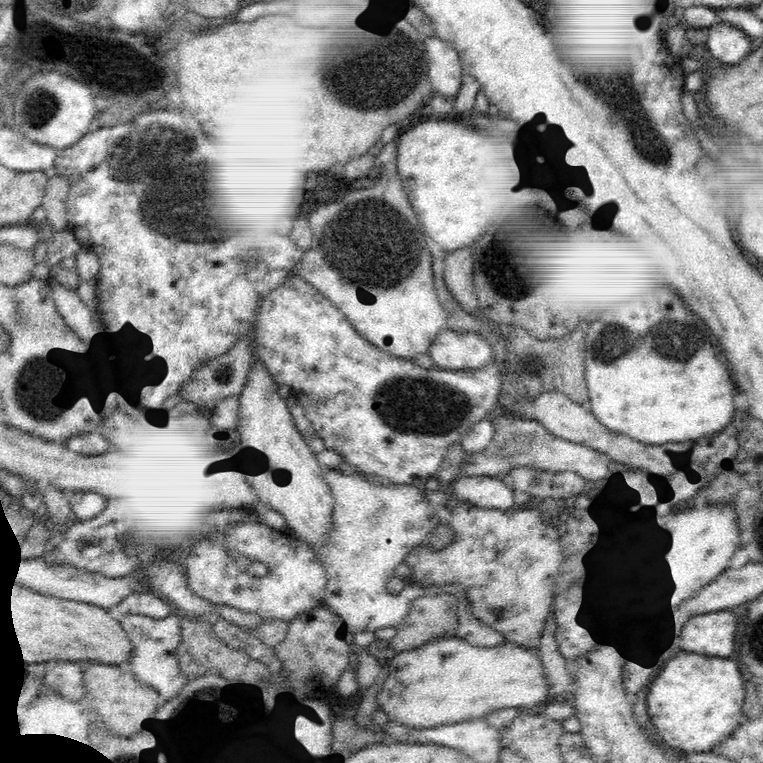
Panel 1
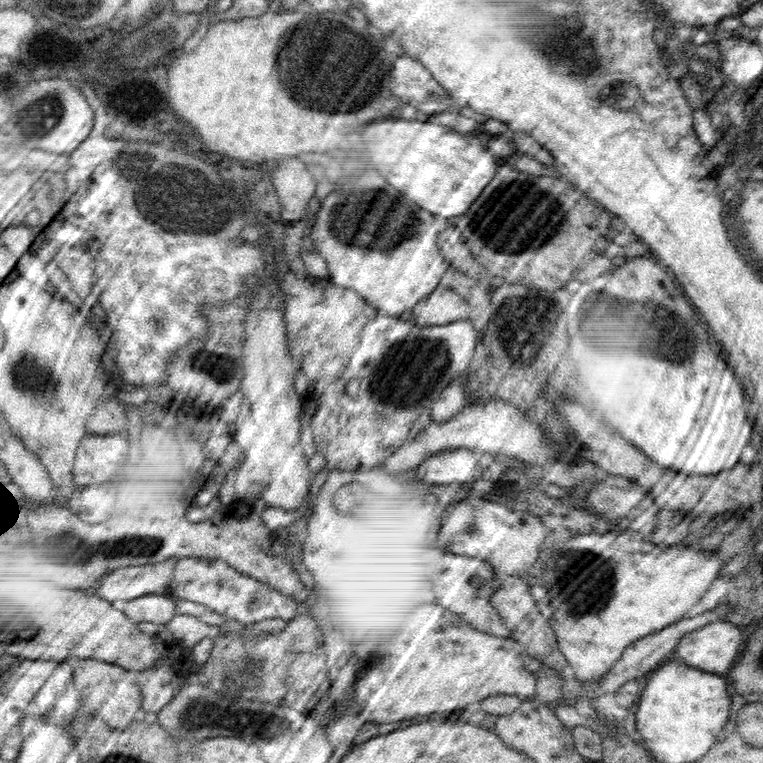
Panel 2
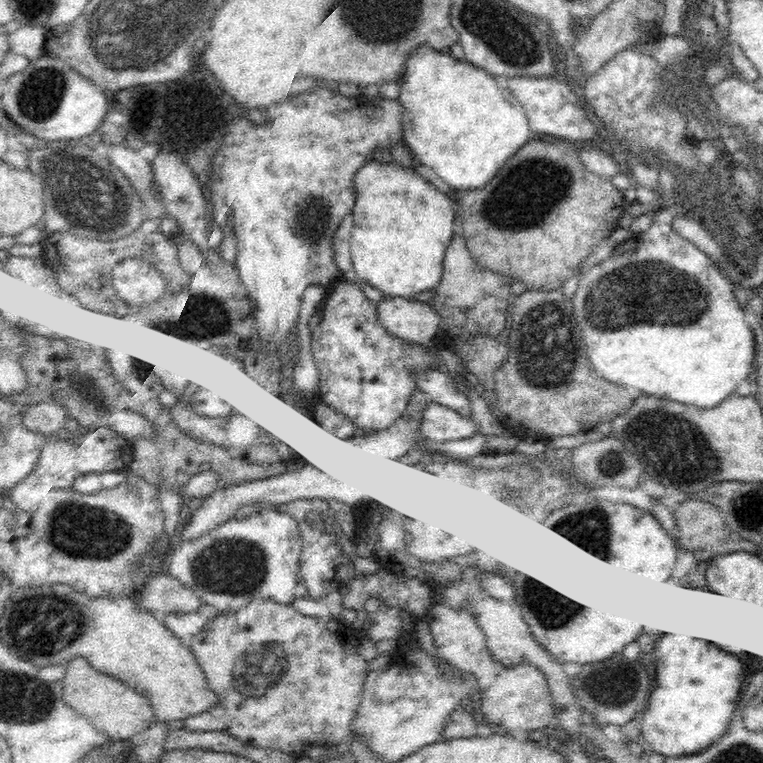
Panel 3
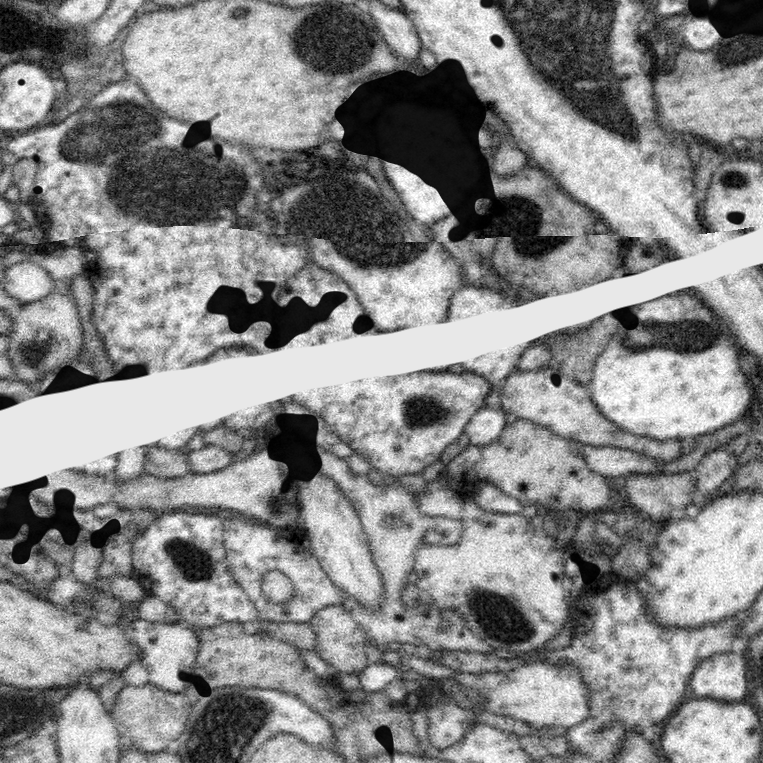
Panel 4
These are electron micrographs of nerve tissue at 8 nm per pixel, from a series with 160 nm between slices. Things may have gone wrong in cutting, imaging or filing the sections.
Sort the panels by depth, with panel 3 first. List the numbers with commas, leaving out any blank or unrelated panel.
3, 2, 1, 4

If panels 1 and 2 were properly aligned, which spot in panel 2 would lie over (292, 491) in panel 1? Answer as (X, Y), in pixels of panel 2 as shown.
(286, 498)

